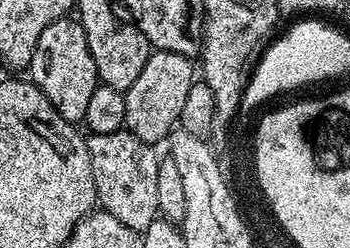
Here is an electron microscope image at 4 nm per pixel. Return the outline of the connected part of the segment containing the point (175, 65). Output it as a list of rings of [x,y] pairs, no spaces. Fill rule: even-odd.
[[[163,49],[151,52],[136,83],[132,83],[132,87],[124,91],[125,128],[132,135],[136,135],[136,139],[149,145],[157,146],[158,141],[165,142],[182,120],[184,99],[188,99],[188,91],[192,91],[195,80],[196,65],[191,58]]]

